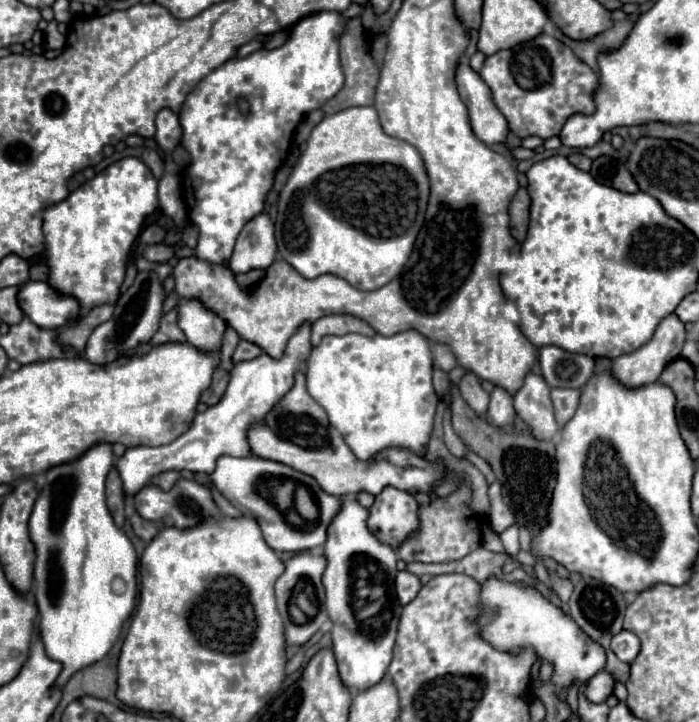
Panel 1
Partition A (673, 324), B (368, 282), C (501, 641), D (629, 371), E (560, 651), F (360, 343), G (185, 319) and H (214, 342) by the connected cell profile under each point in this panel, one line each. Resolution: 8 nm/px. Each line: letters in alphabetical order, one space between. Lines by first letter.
A D
B
C E
F
G H

